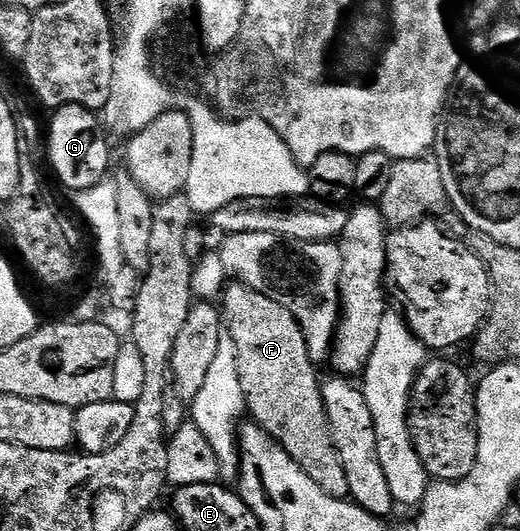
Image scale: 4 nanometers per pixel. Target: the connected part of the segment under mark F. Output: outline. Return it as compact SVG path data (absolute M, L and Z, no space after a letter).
M241 282L225 285L220 308L228 335L236 342L240 390L246 399L249 419L259 424L320 490L337 500L347 499L348 474L344 474L330 433L320 375L314 369L316 361L308 354L302 327L280 302L272 302L272 298Z

